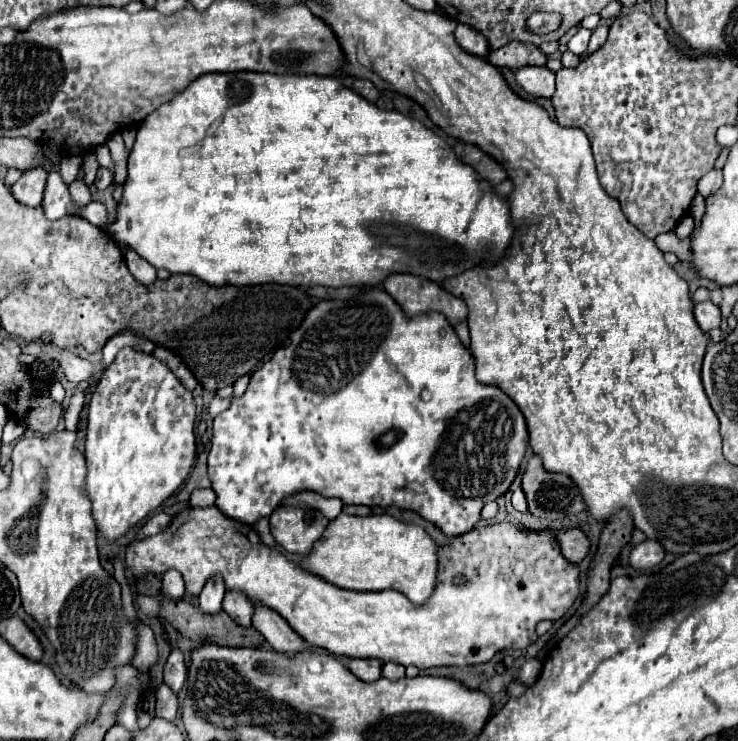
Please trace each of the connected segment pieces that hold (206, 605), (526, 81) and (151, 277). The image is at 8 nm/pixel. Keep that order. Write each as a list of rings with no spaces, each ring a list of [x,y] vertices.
[[[208,580],[198,596],[200,610],[206,614],[218,614],[222,610],[224,594],[226,594],[226,586],[222,584],[222,580]]]
[[[522,66],[514,70],[516,82],[528,92],[530,96],[552,98],[554,94],[554,72],[546,66]]]
[[[126,248],[124,258],[126,258],[130,274],[134,274],[136,280],[140,280],[140,284],[152,284],[156,280],[156,270],[142,256],[138,256],[132,248]]]

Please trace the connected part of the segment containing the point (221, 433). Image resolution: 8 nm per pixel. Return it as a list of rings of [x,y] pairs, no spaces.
[[[380,288],[364,290],[358,298],[350,300],[322,300],[318,302],[302,326],[290,336],[290,346],[278,350],[258,372],[252,374],[246,392],[240,398],[232,398],[230,408],[220,412],[212,422],[212,448],[208,454],[208,476],[212,490],[216,492],[216,506],[222,514],[254,524],[266,518],[274,508],[282,506],[286,496],[294,496],[302,490],[318,492],[326,498],[340,498],[344,504],[364,506],[398,506],[402,510],[414,510],[422,518],[434,522],[444,534],[458,536],[474,528],[480,520],[480,510],[486,502],[502,496],[518,474],[520,462],[528,446],[528,430],[518,406],[496,386],[484,386],[474,378],[474,358],[460,344],[454,328],[442,314],[422,314],[406,318],[400,306]]]

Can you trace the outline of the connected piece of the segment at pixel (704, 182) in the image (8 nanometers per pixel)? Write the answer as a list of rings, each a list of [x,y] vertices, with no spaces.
[[[710,170],[708,174],[704,174],[700,180],[698,180],[698,192],[708,198],[710,194],[714,194],[718,188],[722,186],[722,170]]]

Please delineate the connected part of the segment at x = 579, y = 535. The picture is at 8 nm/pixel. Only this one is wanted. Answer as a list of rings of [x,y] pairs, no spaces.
[[[578,528],[558,530],[556,532],[556,538],[558,538],[558,544],[560,544],[562,554],[572,564],[580,562],[588,554],[588,550],[590,550],[590,542],[588,542],[586,534],[582,530],[578,530]]]

